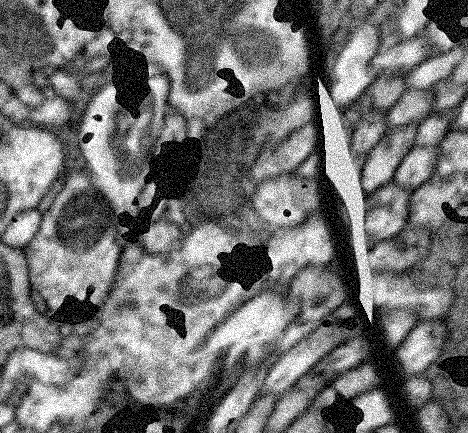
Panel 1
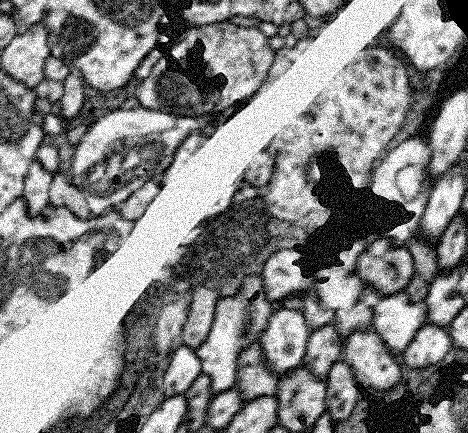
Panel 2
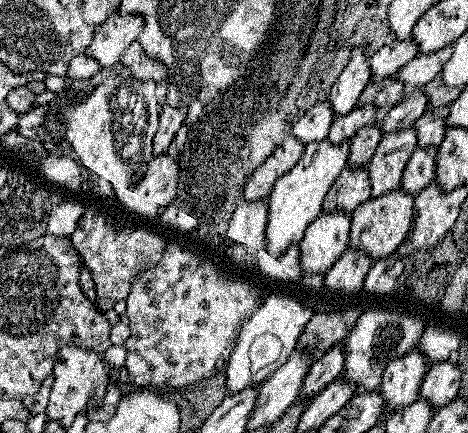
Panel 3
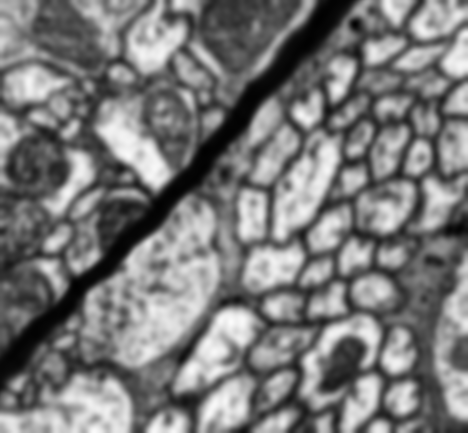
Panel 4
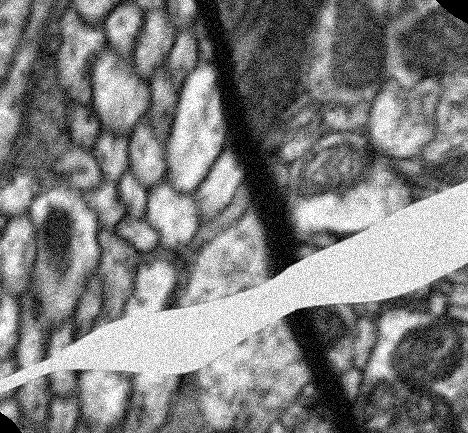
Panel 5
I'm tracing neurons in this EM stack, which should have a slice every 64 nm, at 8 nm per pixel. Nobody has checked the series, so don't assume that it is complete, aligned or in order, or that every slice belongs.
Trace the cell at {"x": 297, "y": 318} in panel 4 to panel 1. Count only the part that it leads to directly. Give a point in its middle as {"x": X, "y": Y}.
{"x": 321, "y": 290}

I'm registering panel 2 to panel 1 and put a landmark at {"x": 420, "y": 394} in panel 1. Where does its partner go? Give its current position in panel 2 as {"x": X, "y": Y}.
{"x": 467, "y": 341}

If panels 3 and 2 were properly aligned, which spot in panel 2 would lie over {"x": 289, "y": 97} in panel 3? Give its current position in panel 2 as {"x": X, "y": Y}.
{"x": 150, "y": 355}

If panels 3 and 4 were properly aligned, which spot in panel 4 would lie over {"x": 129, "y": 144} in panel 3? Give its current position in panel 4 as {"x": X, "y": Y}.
{"x": 174, "y": 156}

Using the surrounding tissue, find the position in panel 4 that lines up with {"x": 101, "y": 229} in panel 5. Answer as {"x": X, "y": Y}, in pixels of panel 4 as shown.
{"x": 312, "y": 336}

